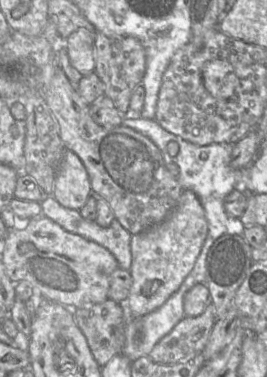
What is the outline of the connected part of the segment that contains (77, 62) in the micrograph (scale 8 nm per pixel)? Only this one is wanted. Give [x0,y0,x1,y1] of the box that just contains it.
[64,29,95,76]

